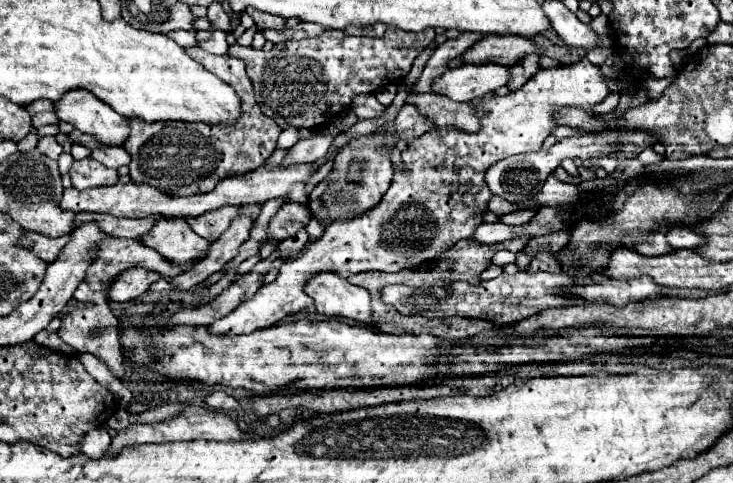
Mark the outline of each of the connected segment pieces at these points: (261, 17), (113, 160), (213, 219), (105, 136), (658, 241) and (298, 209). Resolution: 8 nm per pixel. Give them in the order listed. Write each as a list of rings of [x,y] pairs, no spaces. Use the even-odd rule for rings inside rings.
[[[246,9],[246,13],[254,17],[254,21],[256,21],[256,25],[258,25],[260,29],[268,29],[268,27],[284,27],[284,23],[286,23],[286,19],[276,17],[276,15],[270,15],[270,13],[260,13],[258,9]]]
[[[104,147],[104,149],[94,149],[94,151],[92,151],[92,157],[94,157],[96,161],[100,161],[102,165],[112,167],[112,169],[118,169],[118,167],[130,163],[130,155],[126,153],[124,147]]]
[[[224,207],[224,209],[214,209],[208,213],[202,213],[200,217],[190,217],[188,225],[194,233],[204,237],[206,241],[216,241],[230,225],[232,217],[236,217],[238,207]]]
[[[72,89],[64,93],[64,97],[54,103],[54,111],[60,121],[74,125],[82,133],[98,137],[102,143],[122,145],[124,137],[128,137],[126,117],[120,117],[114,109],[108,109],[108,105],[86,89]]]
[[[648,233],[646,237],[640,237],[638,241],[634,241],[634,249],[640,255],[648,255],[648,257],[664,255],[672,251],[672,247],[666,243],[666,235],[662,233]]]
[[[284,203],[280,207],[280,211],[270,219],[270,227],[268,227],[268,239],[288,239],[294,237],[294,233],[302,227],[308,225],[308,221],[312,219],[312,213],[308,209],[308,205],[298,205],[298,203]]]

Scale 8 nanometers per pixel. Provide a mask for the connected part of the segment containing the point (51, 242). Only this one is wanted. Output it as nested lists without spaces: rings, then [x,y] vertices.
[[[24,231],[22,237],[18,239],[20,245],[32,249],[42,261],[46,263],[52,263],[56,261],[58,253],[62,251],[62,247],[70,241],[70,235],[62,235],[62,237],[46,237],[46,235],[38,235],[38,233],[32,233],[32,231]]]

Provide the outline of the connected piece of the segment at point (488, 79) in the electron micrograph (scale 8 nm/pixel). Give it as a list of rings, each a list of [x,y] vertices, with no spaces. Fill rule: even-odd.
[[[460,65],[444,71],[444,75],[432,81],[432,93],[446,95],[452,101],[468,103],[474,97],[496,91],[510,79],[508,67],[502,65]]]

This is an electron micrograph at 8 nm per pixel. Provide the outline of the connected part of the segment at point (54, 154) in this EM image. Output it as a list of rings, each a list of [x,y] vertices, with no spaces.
[[[54,137],[38,139],[38,149],[40,149],[40,153],[44,153],[44,155],[48,155],[52,159],[58,159],[60,153],[62,153],[62,147],[58,145],[58,141]]]

